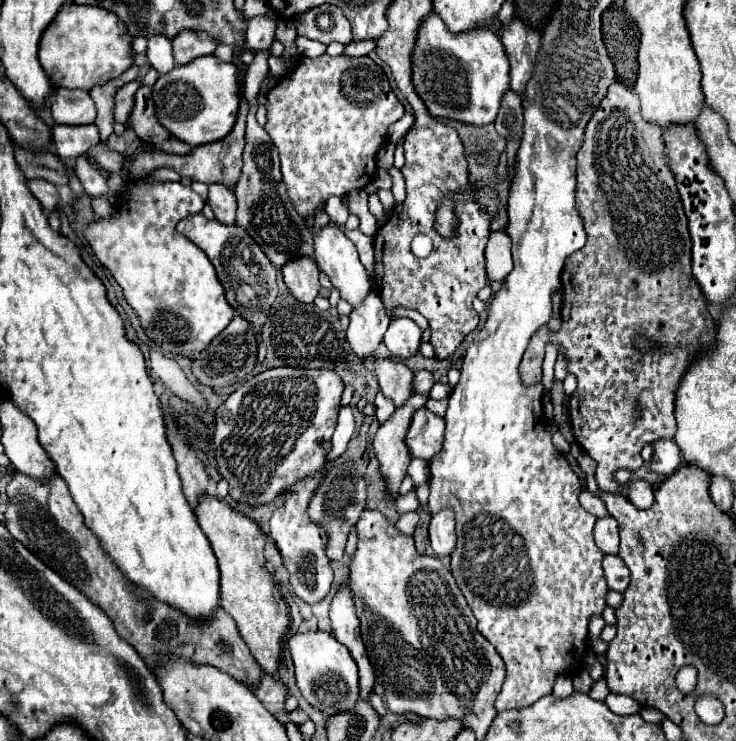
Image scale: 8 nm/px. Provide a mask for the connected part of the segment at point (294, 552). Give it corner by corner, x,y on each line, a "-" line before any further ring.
323,465
323,469
295,485
291,485
291,489
287,489
283,493
283,503
279,507
275,507
273,515
271,515
271,537
275,539
275,545
283,557
283,565
285,569
289,571
289,581
291,581
291,587
293,587
293,593
305,601
305,603
317,603
321,601
329,589
331,589
331,583
333,583
333,569
331,569
331,561
327,559
325,551
327,551
327,531
325,527
309,521
309,513
307,513
307,507
309,507
309,501
319,485
319,481
323,479
325,475
325,469
327,465

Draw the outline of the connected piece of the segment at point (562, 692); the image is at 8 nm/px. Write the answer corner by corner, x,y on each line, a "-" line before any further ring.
561,675
555,679
555,689
553,689
553,695
559,697
559,699
565,699
573,693
573,683
571,683
571,677
569,675

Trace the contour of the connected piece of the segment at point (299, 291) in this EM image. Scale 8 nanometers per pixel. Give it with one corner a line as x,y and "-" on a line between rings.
297,257
287,261
283,267
283,279
295,299
303,303
313,303
319,293
319,267
313,257

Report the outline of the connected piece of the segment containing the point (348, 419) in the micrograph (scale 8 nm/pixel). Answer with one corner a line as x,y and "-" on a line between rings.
341,407
339,423
337,423
337,429
335,429
333,439
331,439
333,447
331,447
331,453
327,453
327,463
337,459
347,449
347,443
349,443
353,431
355,431
355,421
353,421
351,407

